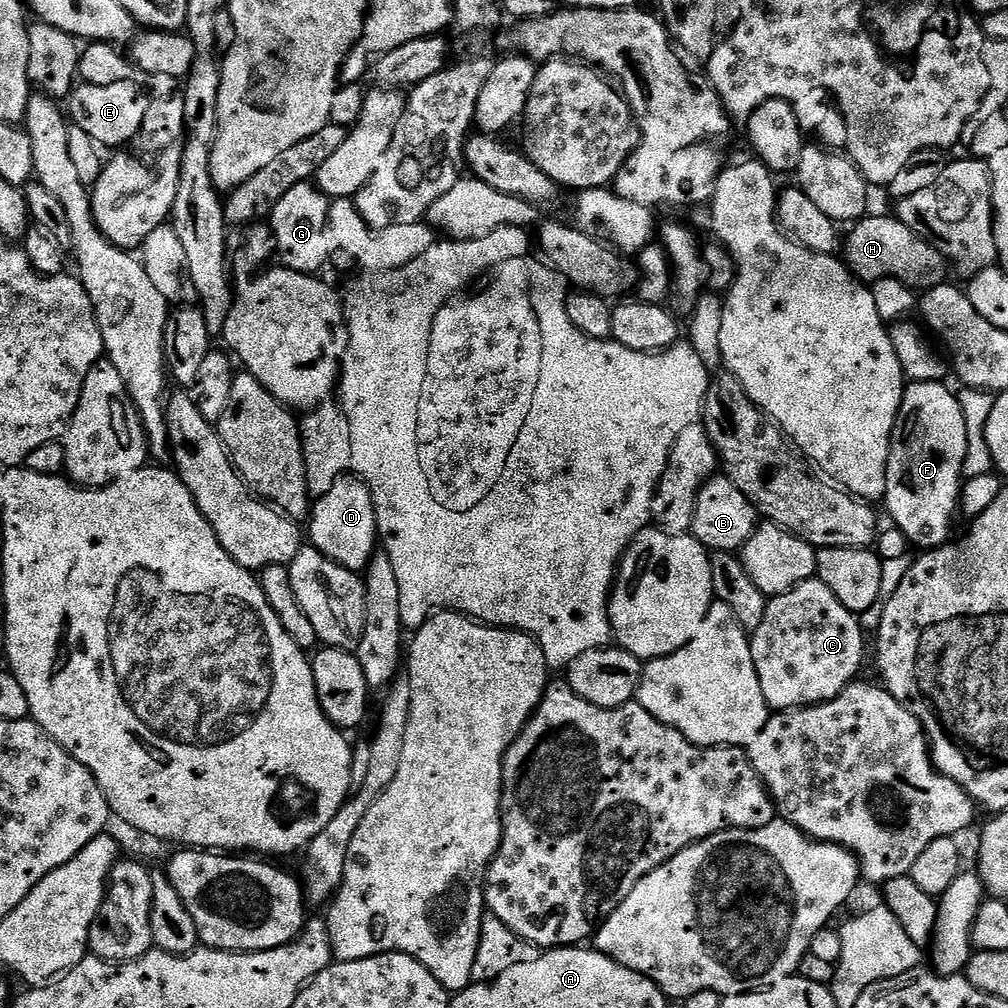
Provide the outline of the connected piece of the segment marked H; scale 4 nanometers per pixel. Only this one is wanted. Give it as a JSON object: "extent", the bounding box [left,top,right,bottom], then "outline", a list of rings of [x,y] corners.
{"extent":[846,214,946,290],"outline":[[[869,214],[859,221],[846,236],[846,267],[857,280],[872,285],[876,280],[892,278],[913,290],[937,288],[945,283],[946,262],[921,236],[916,236],[895,215],[875,216]]]}

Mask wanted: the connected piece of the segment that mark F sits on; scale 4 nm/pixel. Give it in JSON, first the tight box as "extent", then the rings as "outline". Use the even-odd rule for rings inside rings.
{"extent":[882,381,968,550],"outline":[[[918,381],[909,383],[904,390],[902,406],[898,410],[896,425],[892,431],[892,445],[886,466],[886,490],[882,505],[888,511],[896,528],[920,550],[940,548],[949,543],[952,519],[958,516],[960,489],[964,476],[964,459],[968,453],[966,418],[962,414],[959,395],[941,381]]]}

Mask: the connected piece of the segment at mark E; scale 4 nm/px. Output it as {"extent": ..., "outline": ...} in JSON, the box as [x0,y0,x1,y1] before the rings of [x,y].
{"extent":[66,78,150,148],"outline":[[[118,78],[110,86],[94,86],[80,82],[66,98],[66,112],[71,123],[86,130],[86,134],[90,134],[97,146],[104,147],[105,144],[108,148],[116,148],[119,144],[128,144],[139,137],[142,118],[146,118],[149,103],[150,96],[138,85],[131,84],[124,78]]]}

